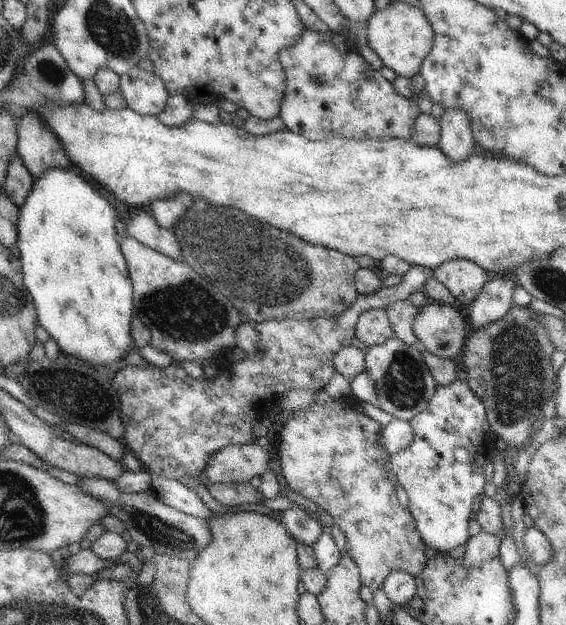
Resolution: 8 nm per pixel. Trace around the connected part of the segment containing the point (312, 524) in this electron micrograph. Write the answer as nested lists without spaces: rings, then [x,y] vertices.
[[[302,508],[284,511],[282,522],[293,539],[308,547],[318,542],[324,530],[319,526],[316,515]]]

